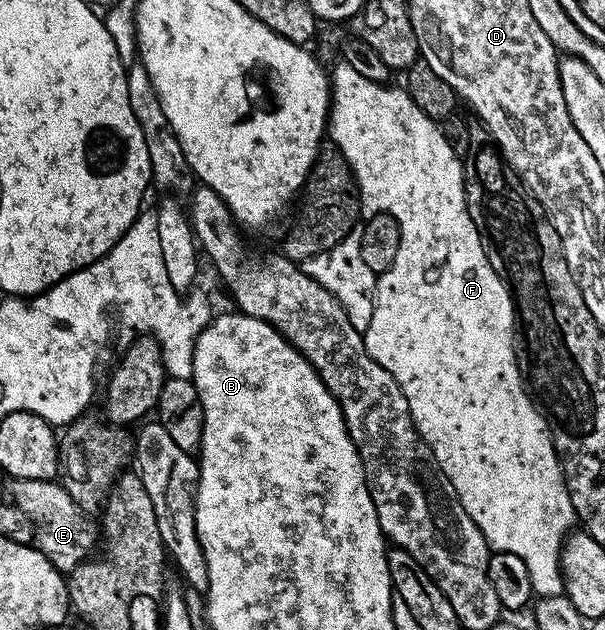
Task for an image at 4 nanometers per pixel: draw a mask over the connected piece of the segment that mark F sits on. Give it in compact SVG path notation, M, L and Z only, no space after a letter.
M345 61L338 63L330 71L332 106L326 131L331 146L338 148L356 176L361 216L392 215L400 226L398 257L376 281L374 317L362 332L366 349L398 381L416 432L434 453L442 473L454 485L462 509L470 513L470 521L478 525L489 548L522 557L530 569L533 596L562 595L560 550L577 526L576 510L564 484L548 420L525 387L516 364L512 293L505 276L490 265L468 212L461 156L450 149L441 124L426 117L403 86L375 83Z

